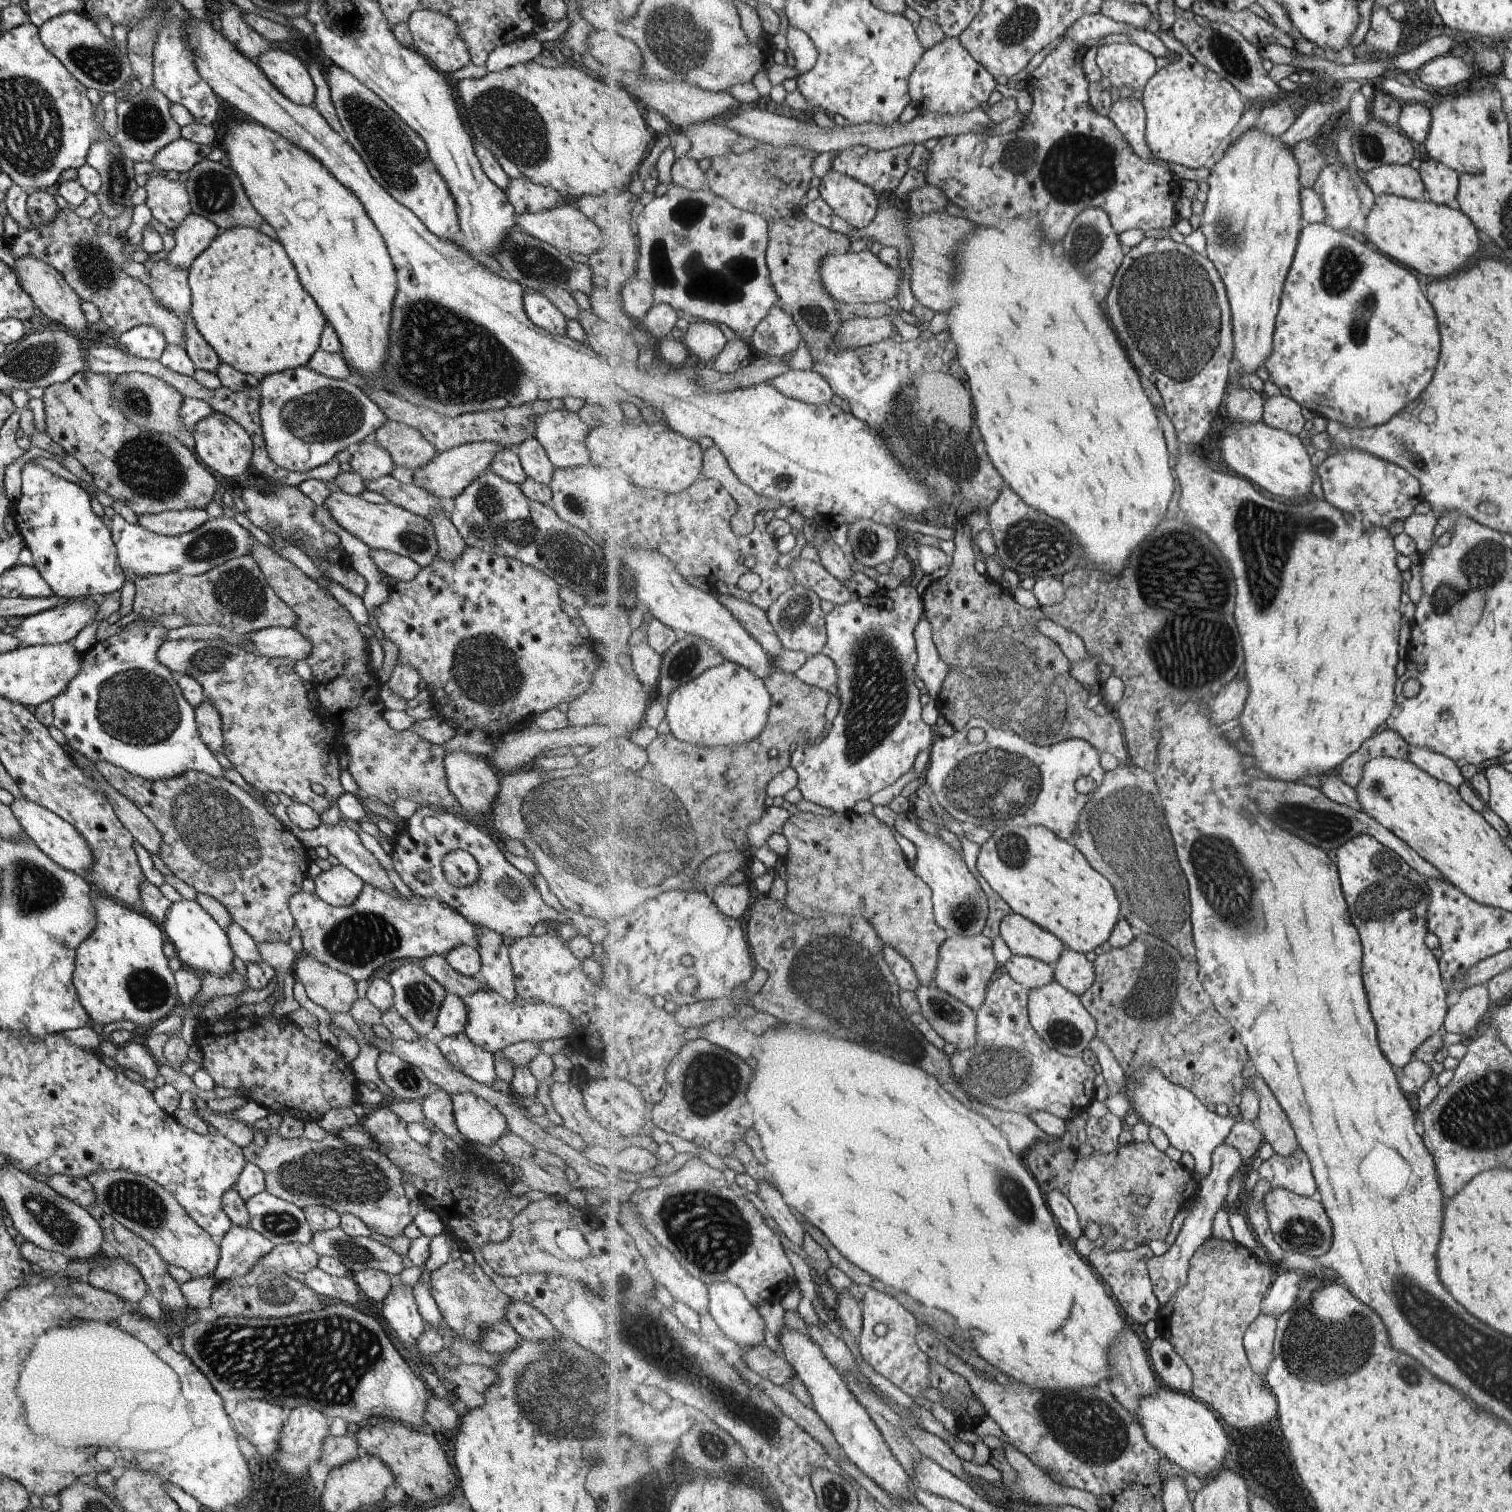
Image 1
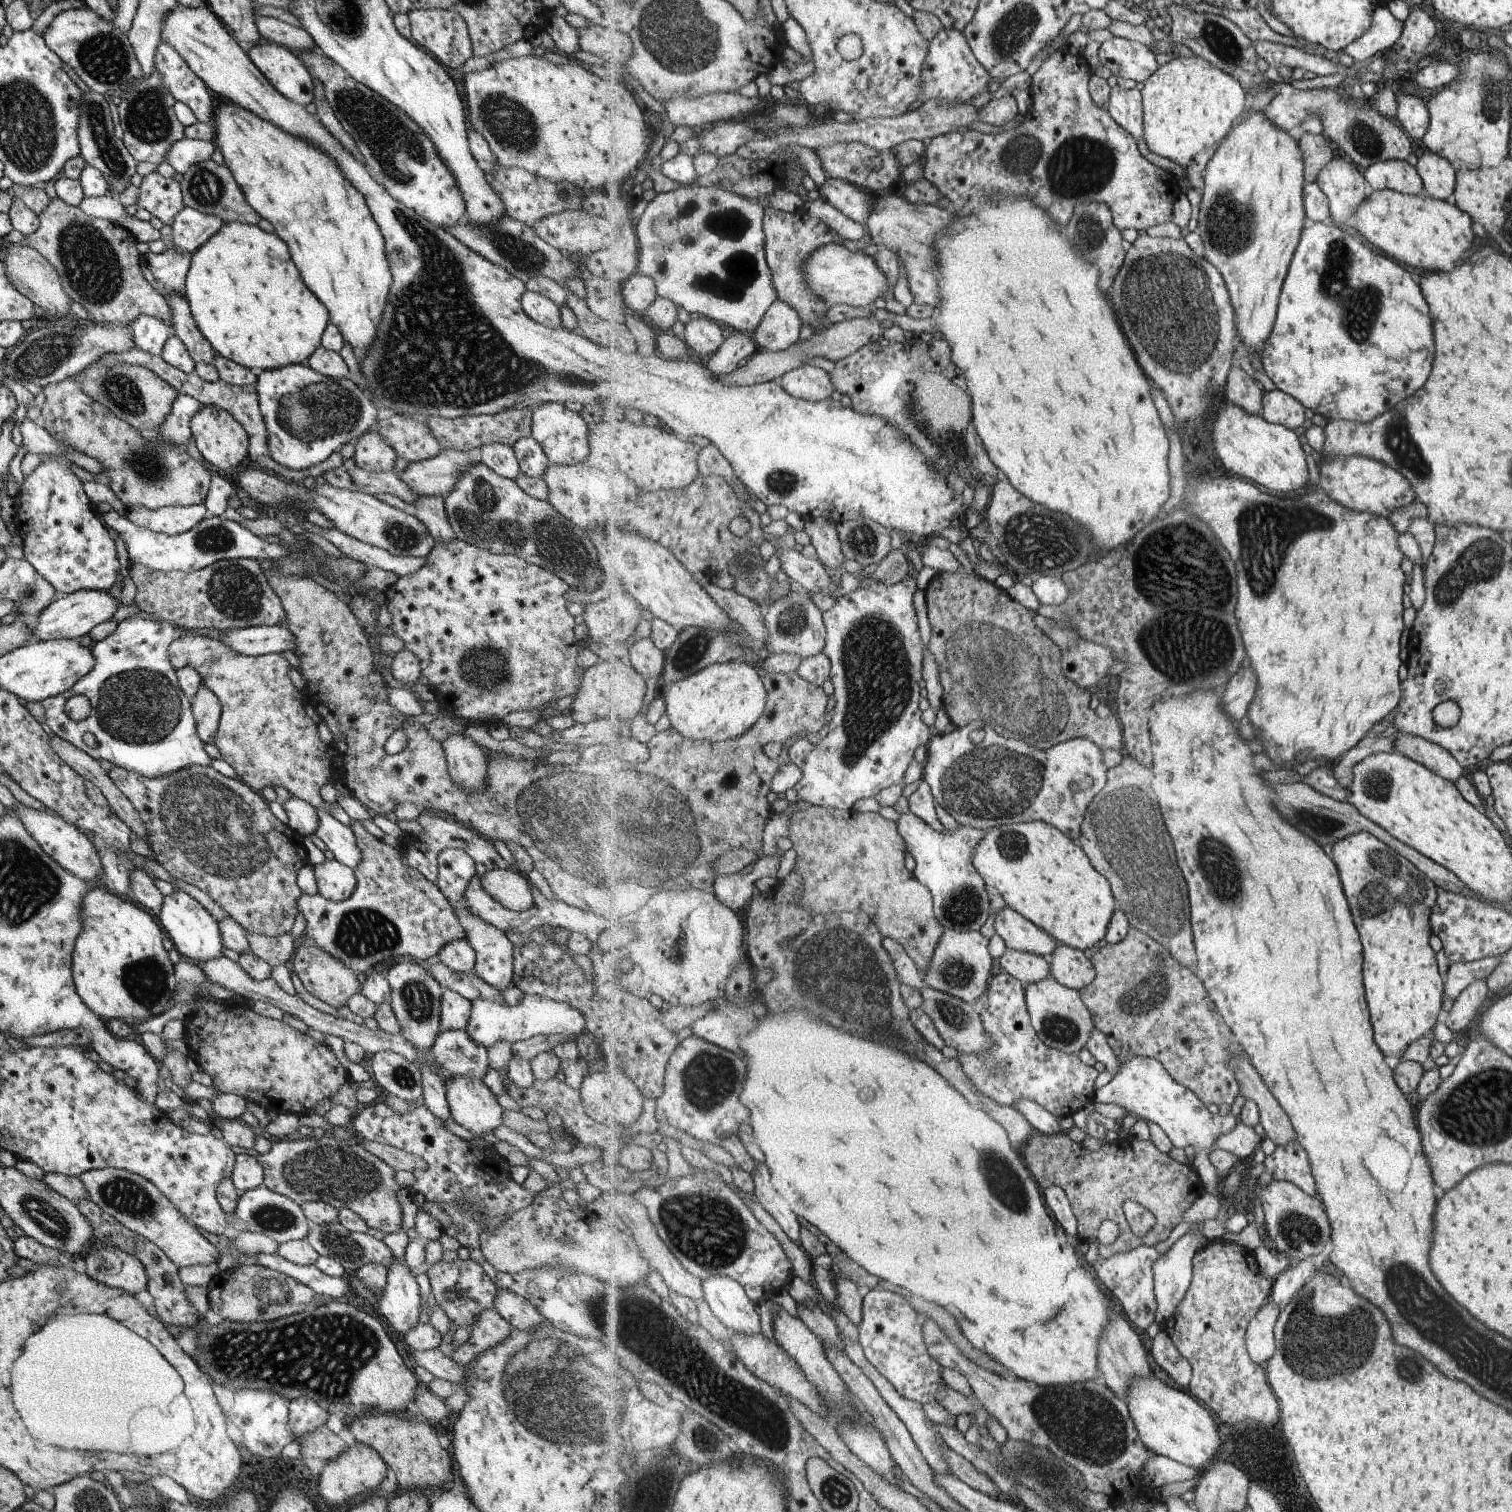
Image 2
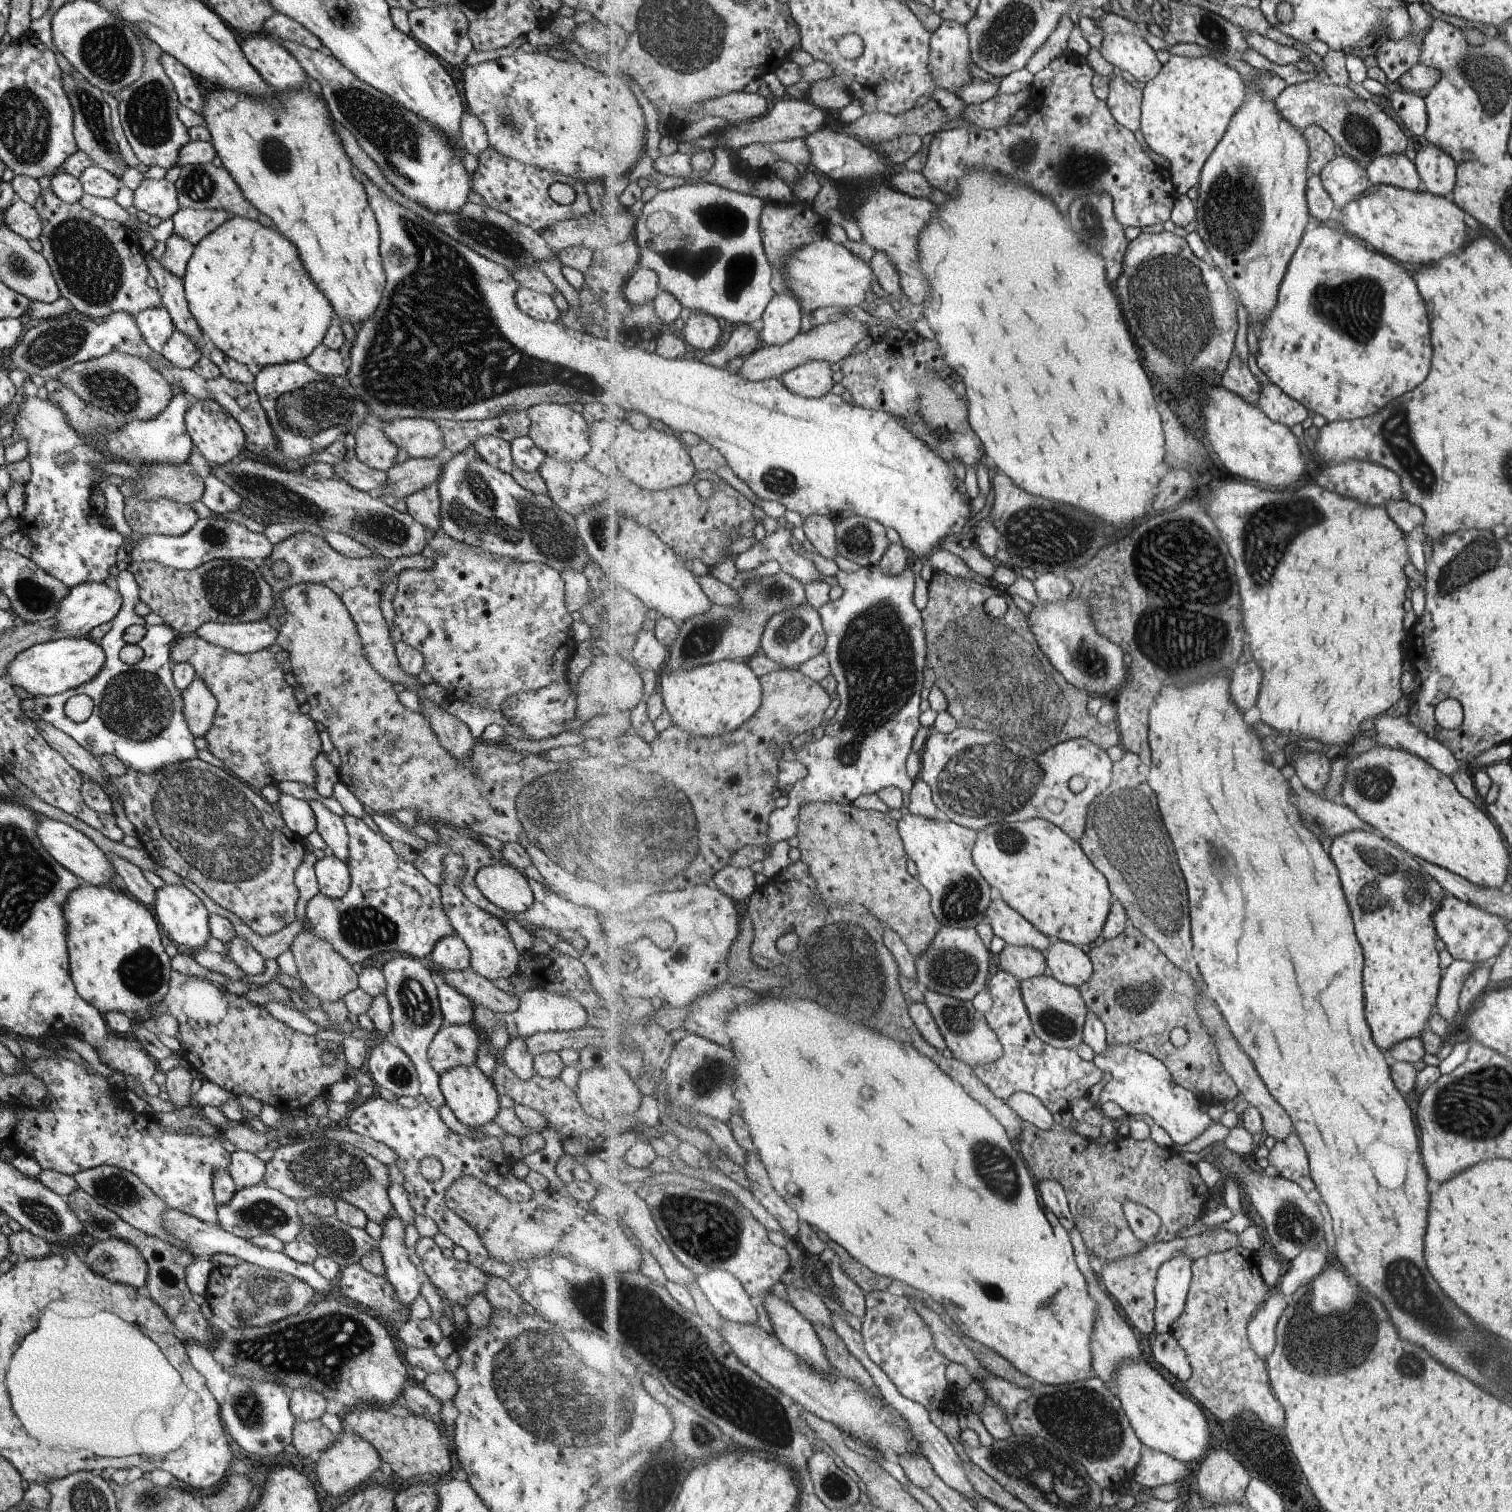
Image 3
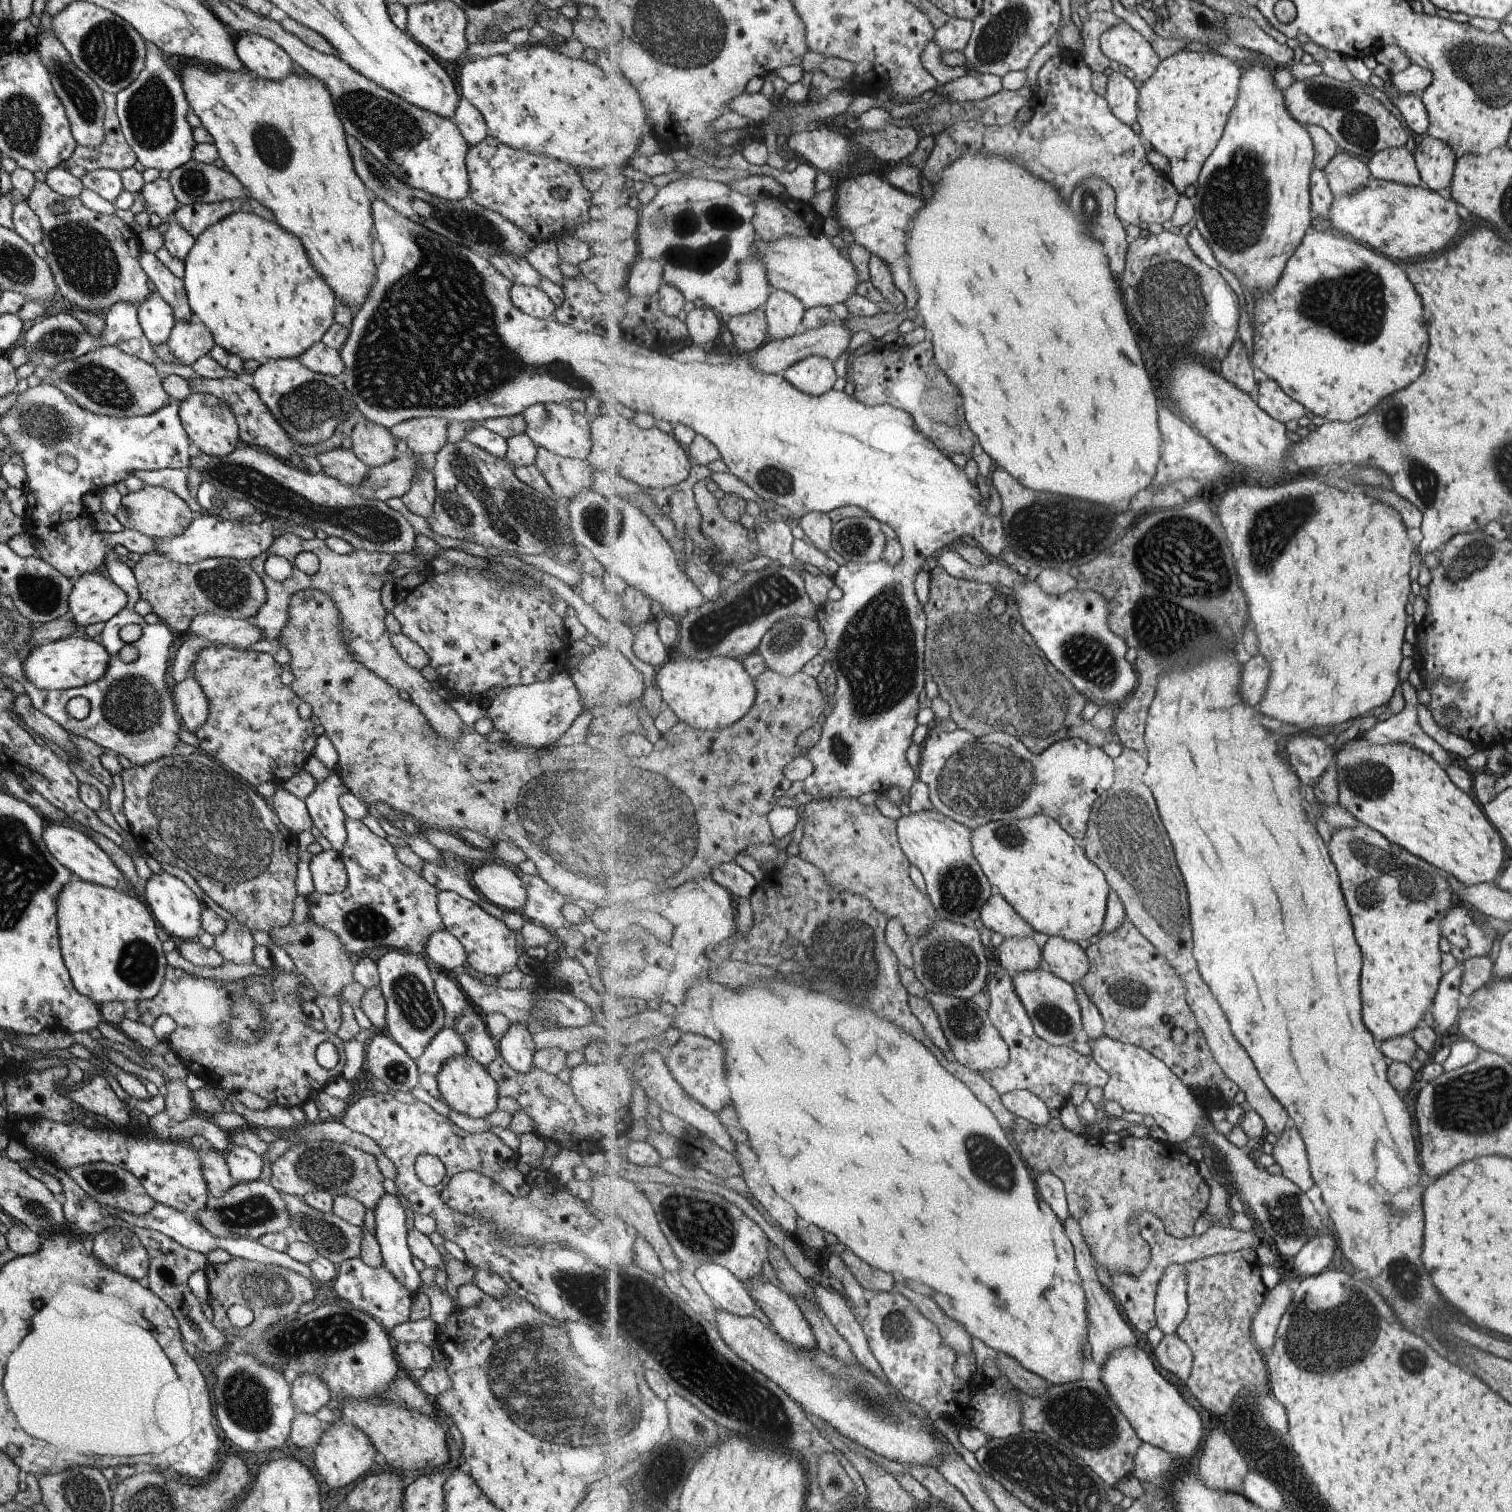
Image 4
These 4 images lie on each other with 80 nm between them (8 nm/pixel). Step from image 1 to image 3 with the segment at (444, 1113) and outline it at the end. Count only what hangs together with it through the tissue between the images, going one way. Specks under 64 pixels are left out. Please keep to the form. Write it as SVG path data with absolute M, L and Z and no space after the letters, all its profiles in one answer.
M393 953L392 958L382 965L383 968L380 972L386 985L384 996L390 1009L391 1031L389 1037L411 1060L418 1077L419 1093L431 1108L437 1110L436 1108L445 1102L441 1090L439 1090L439 1074L431 1069L426 1056L431 1040L443 1026L436 996L436 979L416 957Z

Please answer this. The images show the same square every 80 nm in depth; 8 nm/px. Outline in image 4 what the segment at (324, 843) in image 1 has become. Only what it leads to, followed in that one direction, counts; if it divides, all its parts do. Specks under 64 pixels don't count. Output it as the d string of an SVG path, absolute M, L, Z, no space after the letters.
M332 771L325 780L317 782L311 794L303 800L312 826L317 828L336 853L341 852L346 839L345 817L337 802L337 798L345 792L348 792L347 788Z

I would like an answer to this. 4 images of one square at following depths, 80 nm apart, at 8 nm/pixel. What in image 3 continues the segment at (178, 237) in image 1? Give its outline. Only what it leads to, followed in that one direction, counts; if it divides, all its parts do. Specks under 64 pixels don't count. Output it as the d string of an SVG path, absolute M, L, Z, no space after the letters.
M179 208L173 216L173 234L187 240L191 246L197 245L203 236L211 234L217 226L225 222L227 214L223 210L195 210Z

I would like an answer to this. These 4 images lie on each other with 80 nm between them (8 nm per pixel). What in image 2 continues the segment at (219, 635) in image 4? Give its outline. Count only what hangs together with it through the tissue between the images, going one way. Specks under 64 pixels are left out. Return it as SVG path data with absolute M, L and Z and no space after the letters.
M284 625L251 626L235 630L221 631L220 642L239 654L263 656L293 652L293 636Z

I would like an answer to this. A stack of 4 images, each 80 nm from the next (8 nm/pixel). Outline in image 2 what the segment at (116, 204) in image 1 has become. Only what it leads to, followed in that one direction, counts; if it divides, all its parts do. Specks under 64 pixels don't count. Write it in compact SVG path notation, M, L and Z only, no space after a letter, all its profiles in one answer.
M82 92L79 96L79 128L77 128L77 142L79 142L80 156L86 165L99 170L107 188L109 196L123 192L130 185L129 178L135 173L136 164L133 158L127 153L121 139L113 134L112 120L108 108L109 96L103 96L95 92Z

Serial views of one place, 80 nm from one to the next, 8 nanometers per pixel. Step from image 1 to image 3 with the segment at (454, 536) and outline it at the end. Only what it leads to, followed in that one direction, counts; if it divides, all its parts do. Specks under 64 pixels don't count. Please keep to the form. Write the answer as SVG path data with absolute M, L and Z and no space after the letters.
M429 484L423 490L413 492L404 501L407 506L407 513L415 522L423 526L423 528L428 528L432 534L441 533L439 494L435 484Z

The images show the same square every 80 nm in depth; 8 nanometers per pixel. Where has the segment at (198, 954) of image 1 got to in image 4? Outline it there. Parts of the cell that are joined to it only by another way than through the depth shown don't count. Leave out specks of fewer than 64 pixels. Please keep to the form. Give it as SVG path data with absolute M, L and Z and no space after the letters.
M164 871L159 874L152 873L151 878L147 878L147 882L143 884L144 889L141 894L148 910L154 915L156 925L159 924L174 941L196 940L202 931L199 916L201 916L203 907L195 894L181 880L171 876L171 874L166 874Z

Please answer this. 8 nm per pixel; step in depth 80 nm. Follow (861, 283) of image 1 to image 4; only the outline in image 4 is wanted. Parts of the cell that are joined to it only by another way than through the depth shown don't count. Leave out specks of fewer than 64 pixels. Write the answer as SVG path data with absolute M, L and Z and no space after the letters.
M824 235L793 236L793 238L779 238L775 242L758 240L759 250L757 258L767 262L769 282L775 289L782 289L797 296L807 311L815 307L827 307L834 304L845 304L849 296L857 294L855 288L861 281L857 280L857 272L847 256L842 256L838 248L831 244L829 237Z

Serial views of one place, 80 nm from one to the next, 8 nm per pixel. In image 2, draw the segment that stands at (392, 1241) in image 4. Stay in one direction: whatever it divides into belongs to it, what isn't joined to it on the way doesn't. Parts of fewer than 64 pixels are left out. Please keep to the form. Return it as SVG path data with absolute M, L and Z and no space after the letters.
M393 1257L389 1266L377 1311L397 1333L405 1336L415 1324L419 1324L421 1297L415 1274L405 1264Z

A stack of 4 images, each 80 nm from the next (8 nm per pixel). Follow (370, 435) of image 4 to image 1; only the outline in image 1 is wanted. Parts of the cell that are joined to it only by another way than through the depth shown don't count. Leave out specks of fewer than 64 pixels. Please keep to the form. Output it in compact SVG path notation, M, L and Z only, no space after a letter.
M372 438L362 441L351 452L349 466L362 481L390 475L395 468L389 454L372 441Z

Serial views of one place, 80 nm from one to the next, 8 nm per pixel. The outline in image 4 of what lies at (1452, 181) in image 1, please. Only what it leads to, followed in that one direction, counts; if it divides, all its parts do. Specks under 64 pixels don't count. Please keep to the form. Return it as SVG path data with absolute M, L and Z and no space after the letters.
M1427 135L1415 147L1414 155L1424 186L1434 191L1451 186L1455 156L1450 144Z

